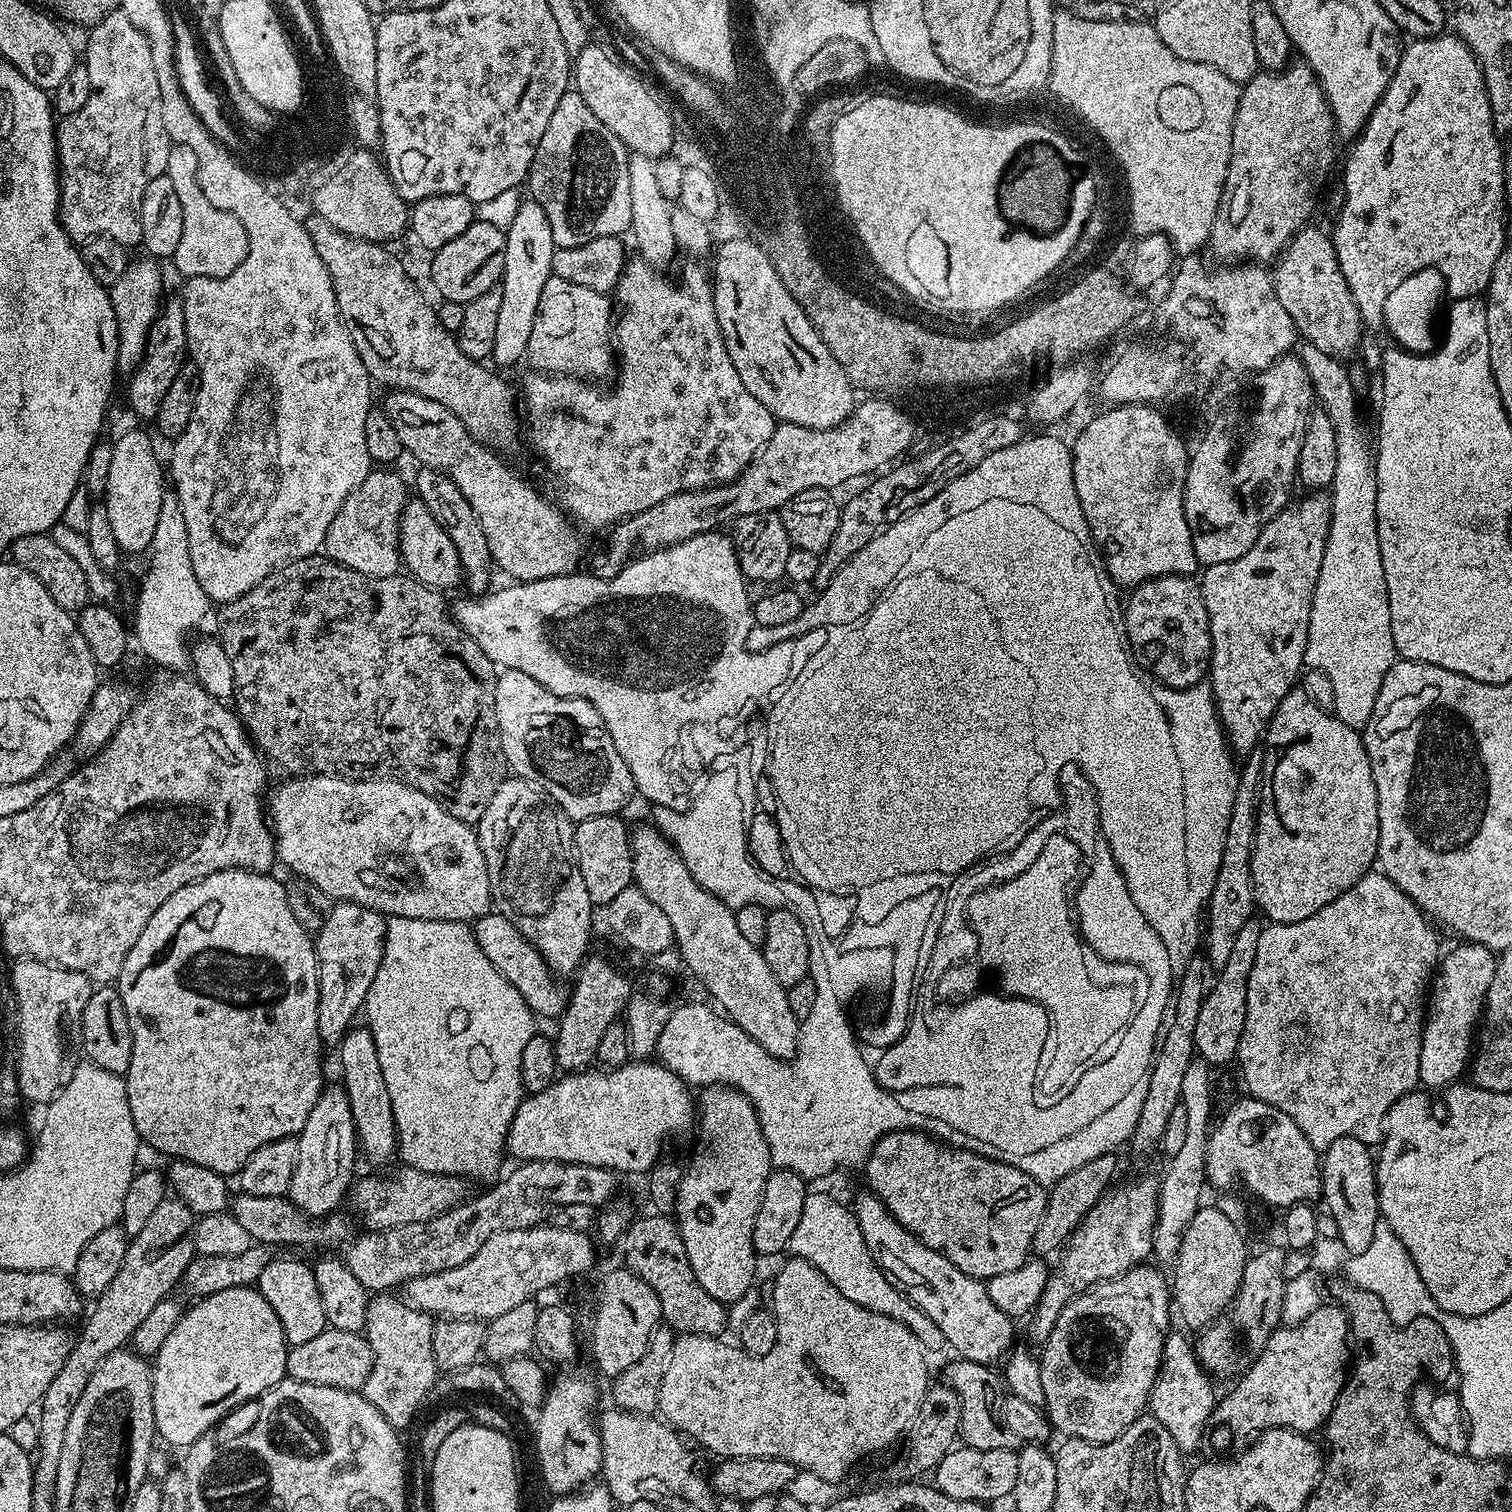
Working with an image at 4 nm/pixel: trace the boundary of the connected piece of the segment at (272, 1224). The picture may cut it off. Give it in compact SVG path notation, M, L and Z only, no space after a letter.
M239 1193L233 1197L230 1211L239 1223L249 1231L255 1243L278 1246L312 1246L314 1244L343 1245L353 1235L349 1220L340 1212L323 1217L320 1221L311 1218L300 1208L294 1206L290 1199L283 1196L262 1198L260 1195L246 1195Z

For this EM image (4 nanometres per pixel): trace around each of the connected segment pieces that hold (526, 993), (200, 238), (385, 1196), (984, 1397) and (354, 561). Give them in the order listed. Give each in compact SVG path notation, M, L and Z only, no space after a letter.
M489 910L475 921L474 931L478 946L482 946L482 954L486 954L486 958L494 962L494 970L498 970L498 974L502 974L502 978L506 978L506 982L510 982L510 986L514 986L514 990L522 994L533 1014L540 1018L559 1018L562 1015L568 1006L569 985L558 979L556 973L544 961L543 954L523 936L518 926L514 926L514 922L510 922L495 910Z
M173 144L170 158L166 162L166 175L174 186L178 202L182 206L182 239L178 250L170 258L176 263L181 277L226 278L242 266L248 256L248 235L240 219L226 210L218 210L202 190L198 182L198 158L190 146Z
M407 1166L401 1169L393 1180L361 1175L353 1183L350 1189L350 1204L352 1200L352 1208L364 1219L365 1229L379 1230L407 1224L425 1224L469 1199L469 1181L463 1176L447 1176L441 1172L427 1172Z
M952 1358L944 1368L943 1383L958 1394L958 1402L962 1410L959 1439L967 1447L978 1450L1015 1449L1018 1444L1016 1435L1011 1430L1006 1430L1006 1426L1002 1426L998 1415L1000 1400L1006 1392L1002 1387L1001 1377L997 1373L995 1376L992 1371L993 1369L987 1364L970 1362L963 1358Z
M373 470L369 472L362 486L350 493L346 502L342 502L342 510L334 514L334 522L330 522L330 530L324 539L323 551L328 559L337 560L350 570L358 570L358 574L366 574L370 578L386 578L397 575L401 571L400 559L400 515L410 499L410 488L396 470Z

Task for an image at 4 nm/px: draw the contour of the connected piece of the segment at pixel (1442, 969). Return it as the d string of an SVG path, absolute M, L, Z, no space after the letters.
M1460 942L1457 945L1443 953L1426 1000L1420 1084L1428 1090L1443 1090L1457 1083L1463 1072L1465 1075L1474 1052L1474 1037L1486 1007L1490 982L1494 982L1496 973L1497 953L1481 944Z

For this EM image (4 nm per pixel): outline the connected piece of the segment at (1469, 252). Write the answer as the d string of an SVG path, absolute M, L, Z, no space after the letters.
M1441 34L1439 36L1431 36L1425 40L1413 39L1409 44L1412 45L1410 45L1409 48L1407 45L1407 47L1401 51L1400 61L1394 70L1394 78L1390 78L1390 86L1386 86L1386 90L1382 94L1378 106L1374 106L1374 110L1370 114L1366 126L1360 131L1360 135L1351 141L1352 149L1349 150L1348 157L1344 160L1344 201L1340 204L1340 213L1336 216L1336 225L1330 228L1330 237L1334 250L1336 251L1336 257L1338 258L1340 273L1346 278L1346 286L1352 292L1354 302L1358 306L1363 327L1365 329L1373 328L1376 332L1380 332L1385 328L1385 330L1396 339L1393 341L1395 341L1399 347L1417 354L1428 354L1431 353L1434 348L1434 340L1432 344L1432 331L1436 328L1436 311L1439 310L1440 303L1443 302L1444 296L1446 298L1445 301L1448 302L1460 300L1464 296L1480 296L1488 287L1488 283L1492 277L1492 271L1500 257L1500 251L1503 250L1506 243L1506 237L1504 237L1504 207L1506 207L1504 198L1504 161L1506 159L1506 153L1500 149L1502 140L1501 137L1497 136L1494 130L1494 122L1490 114L1490 98L1486 94L1486 82L1482 78L1482 70L1474 58L1474 54L1460 41L1460 37L1455 34Z

